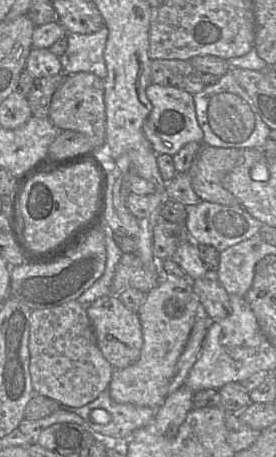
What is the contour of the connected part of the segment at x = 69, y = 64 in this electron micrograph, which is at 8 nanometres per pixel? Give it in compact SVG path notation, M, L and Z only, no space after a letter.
M103 26L92 34L67 33L68 46L60 57L63 72L75 74L89 72L101 79L107 76L104 50L108 29Z

